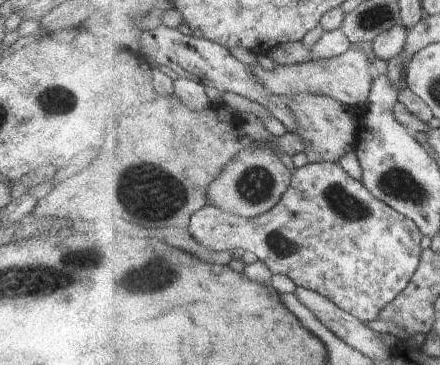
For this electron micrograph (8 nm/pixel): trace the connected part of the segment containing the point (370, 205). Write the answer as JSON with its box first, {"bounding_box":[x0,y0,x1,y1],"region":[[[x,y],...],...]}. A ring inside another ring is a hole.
{"bounding_box":[189,162,423,322],"region":[[[312,162],[297,168],[288,191],[268,213],[242,218],[206,205],[193,213],[189,232],[198,243],[215,252],[241,247],[256,255],[273,274],[287,275],[296,286],[321,293],[363,322],[382,318],[382,311],[413,281],[421,265],[423,233],[413,219],[376,199],[369,188],[354,179],[338,162]]]}

